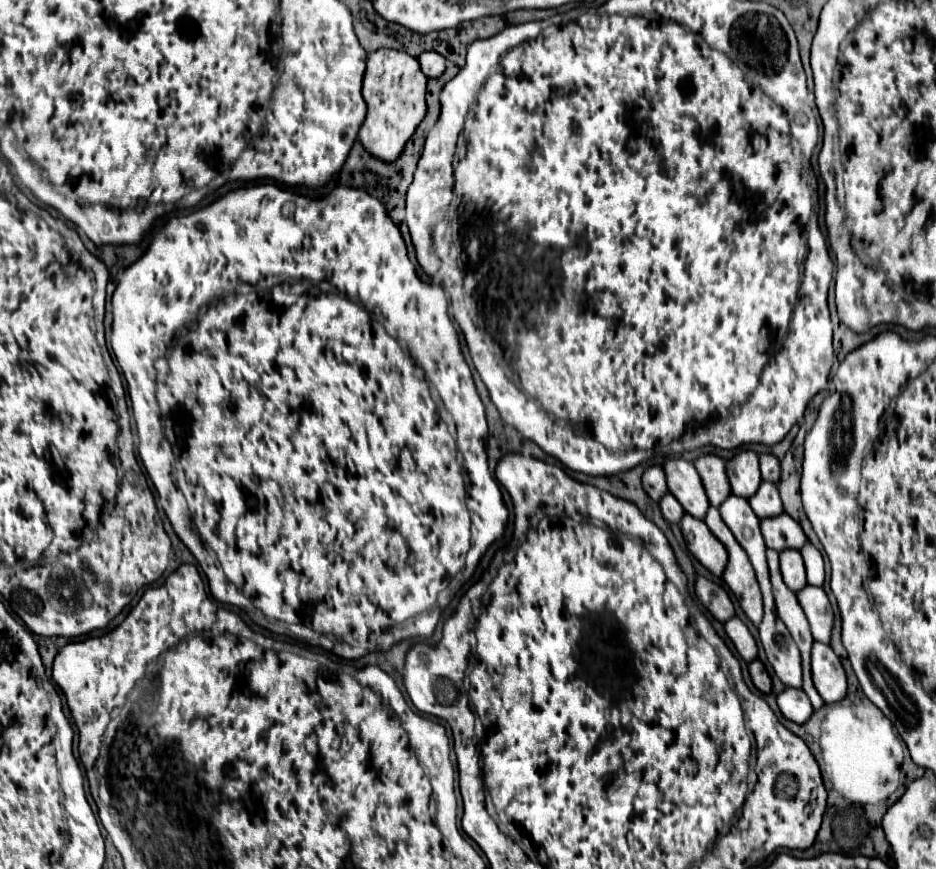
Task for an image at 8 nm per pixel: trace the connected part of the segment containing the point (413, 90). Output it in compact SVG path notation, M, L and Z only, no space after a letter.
M379 48L367 58L367 70L363 78L363 98L367 102L367 118L359 130L359 142L371 156L393 162L401 156L407 140L427 114L425 104L427 76L421 72L417 58L401 50Z

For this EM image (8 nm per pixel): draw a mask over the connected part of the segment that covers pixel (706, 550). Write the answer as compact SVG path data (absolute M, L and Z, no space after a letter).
M683 516L681 520L681 528L683 528L683 536L687 540L687 548L689 552L715 576L721 576L725 572L725 564L727 564L727 552L723 548L723 544L713 536L713 532L709 532L709 528L705 526L703 520L697 520L693 516Z

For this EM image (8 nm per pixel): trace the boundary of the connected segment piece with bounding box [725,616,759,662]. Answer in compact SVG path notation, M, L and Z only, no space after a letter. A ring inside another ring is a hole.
M737 616L731 618L731 620L727 620L727 622L725 622L725 630L727 630L727 636L733 640L735 648L739 650L739 654L743 656L743 660L751 662L751 660L757 658L757 652L759 652L757 642L755 642L755 638L751 636L751 632L749 632L749 628L745 626L743 620L739 620Z

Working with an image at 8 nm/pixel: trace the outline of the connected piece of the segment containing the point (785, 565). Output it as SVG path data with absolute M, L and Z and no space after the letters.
M785 550L781 552L781 574L785 584L793 590L799 592L801 588L807 586L807 576L805 576L805 564L801 560L801 552Z

